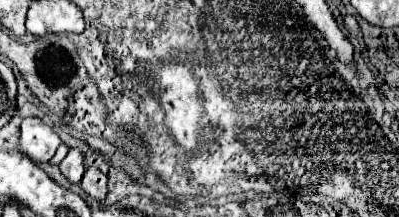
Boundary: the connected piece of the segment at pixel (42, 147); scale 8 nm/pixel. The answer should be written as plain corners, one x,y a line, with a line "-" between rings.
38,117
22,119
18,151
34,163
48,163
60,145
58,133

